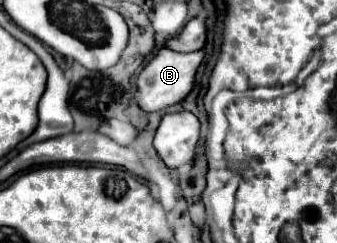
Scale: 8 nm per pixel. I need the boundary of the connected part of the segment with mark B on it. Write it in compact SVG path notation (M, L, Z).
M161 48L157 56L151 58L151 62L139 72L137 76L137 102L143 110L155 112L155 110L167 110L173 104L183 102L191 88L195 86L195 76L205 58L205 50L197 52L175 52L169 48Z

